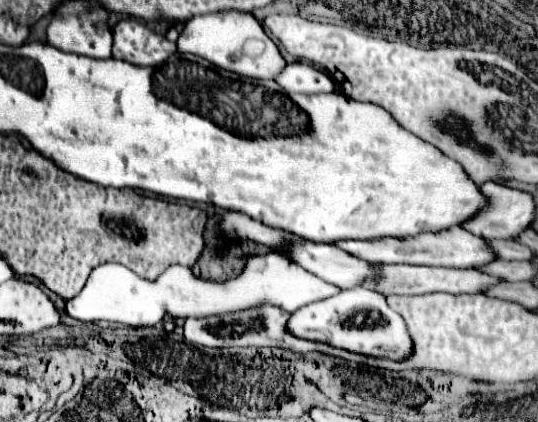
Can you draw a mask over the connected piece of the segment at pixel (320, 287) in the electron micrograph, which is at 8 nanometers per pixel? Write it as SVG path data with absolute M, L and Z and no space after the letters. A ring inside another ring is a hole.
M272 251L250 255L246 259L246 269L242 269L238 277L228 281L204 281L200 277L194 277L194 273L182 265L170 265L156 281L146 281L120 263L104 263L90 273L80 295L66 303L66 313L80 321L104 319L132 327L152 327L160 323L164 315L170 315L174 319L208 317L238 309L250 309L262 303L272 303L288 313L294 313L296 309L318 299L332 297L338 291L338 287L318 279L306 269L294 265L290 259Z

